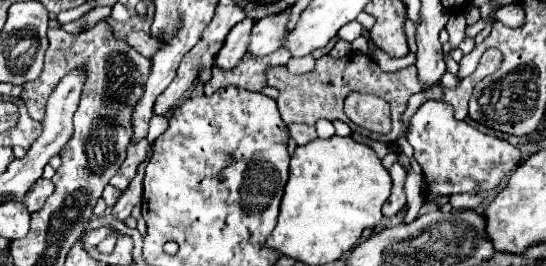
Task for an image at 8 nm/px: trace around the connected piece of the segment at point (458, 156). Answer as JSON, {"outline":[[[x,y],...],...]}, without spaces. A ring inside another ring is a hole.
{"outline":[[[426,100],[416,110],[416,114],[410,118],[408,142],[414,148],[414,158],[422,166],[422,172],[424,172],[424,178],[426,178],[426,186],[428,186],[428,194],[430,196],[452,196],[452,194],[464,194],[464,192],[470,192],[470,194],[490,192],[522,160],[520,158],[520,150],[516,146],[512,146],[510,142],[506,142],[506,140],[502,140],[498,136],[484,134],[484,132],[472,128],[464,120],[456,120],[454,118],[454,108],[450,104],[446,104],[446,102],[442,104],[442,100]]]}

